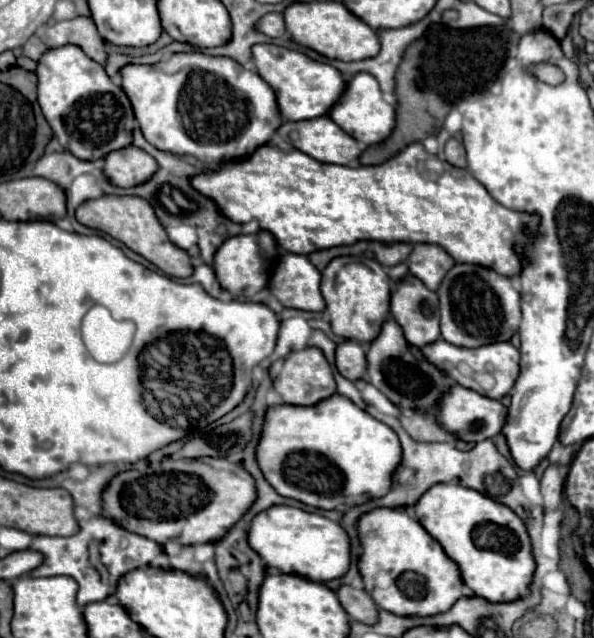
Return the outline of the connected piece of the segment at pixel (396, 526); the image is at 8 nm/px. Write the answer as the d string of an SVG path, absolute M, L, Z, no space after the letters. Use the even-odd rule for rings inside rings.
M374 509L362 515L358 531L362 541L362 561L358 567L364 587L378 603L378 607L402 617L430 617L446 613L460 599L460 589L464 583L458 565L444 553L442 545L411 513L400 509ZM404 571L416 571L428 579L428 593L420 601L408 599L398 589L396 579Z

